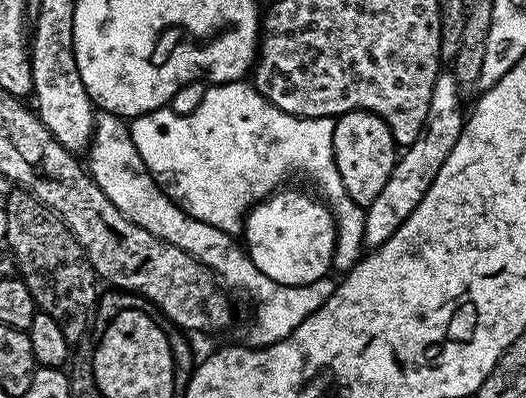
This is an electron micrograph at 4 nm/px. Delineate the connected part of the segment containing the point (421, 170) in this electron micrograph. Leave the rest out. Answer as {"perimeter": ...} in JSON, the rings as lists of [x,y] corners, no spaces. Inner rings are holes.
{"perimeter":[[[439,71],[436,82],[432,86],[432,102],[428,102],[428,118],[420,130],[420,138],[412,142],[405,149],[406,152],[394,161],[392,174],[388,174],[388,182],[384,182],[384,190],[376,194],[372,203],[365,205],[366,217],[364,218],[364,245],[367,249],[379,248],[420,206],[428,186],[436,182],[436,174],[440,174],[440,166],[452,154],[452,146],[456,146],[456,138],[460,138],[464,123],[464,108],[462,112],[462,100],[458,97],[460,85],[453,71]]]}

